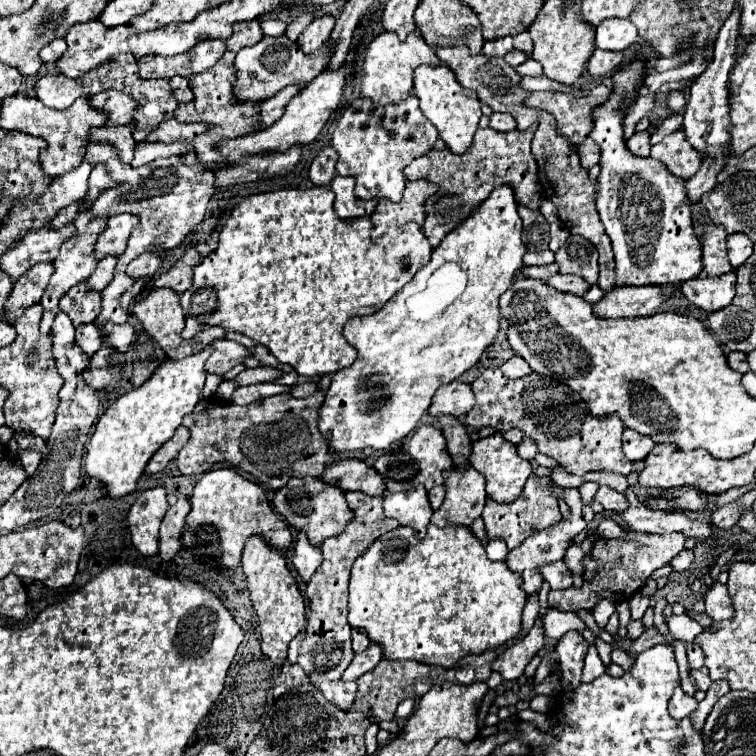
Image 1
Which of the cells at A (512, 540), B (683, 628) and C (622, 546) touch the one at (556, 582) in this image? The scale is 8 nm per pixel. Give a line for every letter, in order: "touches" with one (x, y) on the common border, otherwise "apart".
A: apart
B: apart
C: touches (561, 589)

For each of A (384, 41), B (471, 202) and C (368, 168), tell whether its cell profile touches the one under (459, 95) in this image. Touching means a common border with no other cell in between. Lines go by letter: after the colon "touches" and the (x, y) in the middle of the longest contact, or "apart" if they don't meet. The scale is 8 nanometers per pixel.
A: touches (416, 67)
B: touches (467, 148)
C: touches (425, 115)

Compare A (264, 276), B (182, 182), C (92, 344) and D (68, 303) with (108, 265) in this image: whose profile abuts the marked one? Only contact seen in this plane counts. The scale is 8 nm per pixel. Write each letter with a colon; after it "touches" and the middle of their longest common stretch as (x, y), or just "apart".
A: apart
B: touches (112, 276)
C: apart
D: touches (89, 290)

